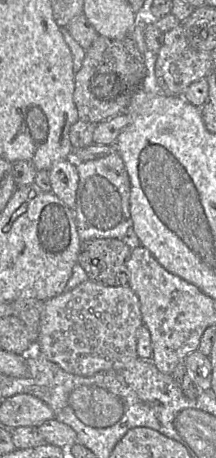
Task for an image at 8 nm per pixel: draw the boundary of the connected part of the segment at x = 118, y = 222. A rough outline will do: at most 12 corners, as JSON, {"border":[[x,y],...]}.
{"border":[[112,152],[78,162],[81,241],[132,227],[130,180]]}

